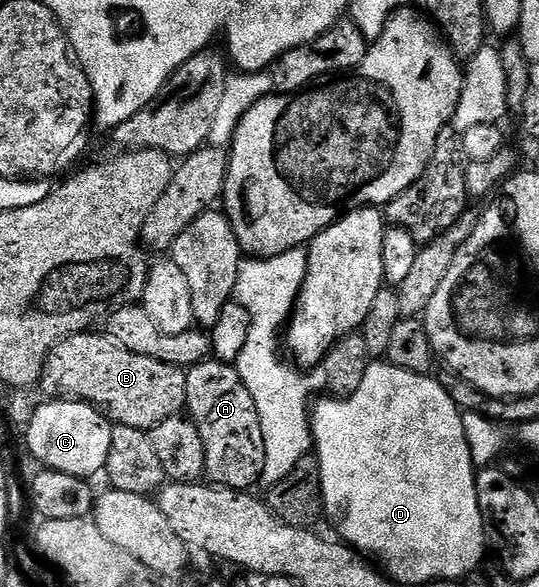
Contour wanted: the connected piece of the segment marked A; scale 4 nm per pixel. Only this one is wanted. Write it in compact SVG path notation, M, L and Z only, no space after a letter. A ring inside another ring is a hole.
M208 359L186 370L186 375L186 408L189 410L191 420L199 426L201 443L205 443L206 480L216 487L250 490L251 484L262 478L265 467L265 439L261 435L261 419L257 415L257 403L253 403L253 395L249 395L239 370L224 361Z

